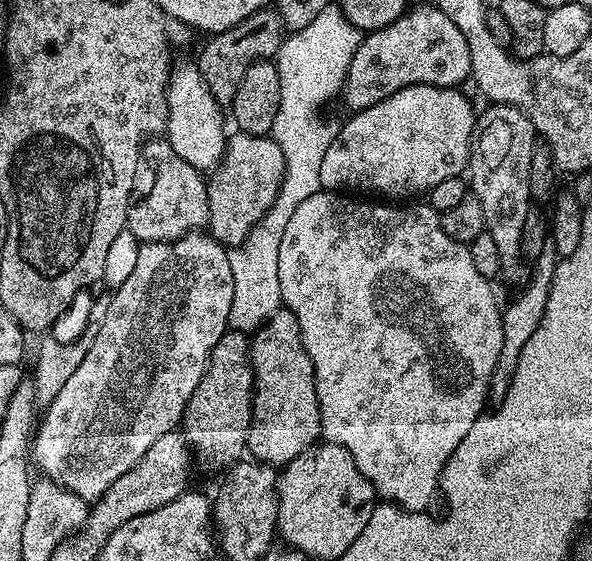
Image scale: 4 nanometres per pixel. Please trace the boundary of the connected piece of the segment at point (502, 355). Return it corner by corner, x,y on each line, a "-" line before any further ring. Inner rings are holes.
553,242
543,246
539,258
534,260
531,266
530,278
526,281
523,292
502,311
501,325
503,326
503,347
499,352
499,361
492,372
489,383
489,397
492,403
498,404
506,396
510,388
511,378
514,376
515,368
518,366
519,355
523,352
528,339
535,334
542,321
543,314
546,313
547,298
550,294
551,282
554,280
557,269
558,254

